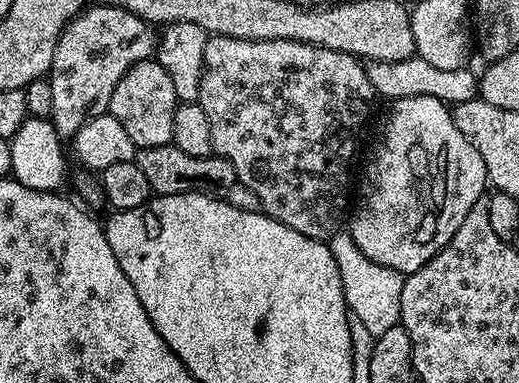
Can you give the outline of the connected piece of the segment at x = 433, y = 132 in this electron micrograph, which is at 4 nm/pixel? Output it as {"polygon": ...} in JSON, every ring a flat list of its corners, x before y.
{"polygon":[[405,96,394,99,390,106,391,111,388,112,387,119,383,122,383,131,380,132,379,143,375,146,375,155,372,156,371,163,367,166,363,195,360,196,356,206,354,203,349,214,349,232,353,236,353,244,357,244,357,248,361,248,365,256,369,256,369,260,377,264,385,264,385,268,393,268,398,274,406,276,418,272,434,254,441,252,441,248,445,248,445,244,449,244,449,240,453,240,453,232,457,232,457,228,461,228,461,220,469,216,469,208,473,208,473,204,477,204,484,197,483,189,488,189,489,179,485,160,481,160,481,152,477,152,477,148,473,148,473,144,469,144,469,140,461,136,455,123,455,115,449,109,448,103,437,100,433,96]]}

